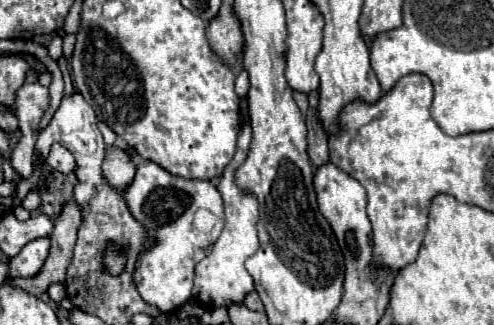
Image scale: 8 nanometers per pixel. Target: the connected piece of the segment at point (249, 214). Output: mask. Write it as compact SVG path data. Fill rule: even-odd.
M245 124L239 132L237 138L237 152L233 156L233 160L225 166L225 172L219 178L217 190L223 196L223 204L225 204L225 228L221 232L221 236L217 238L217 242L213 244L211 252L197 262L195 266L195 278L193 278L193 298L201 300L203 304L217 308L217 306L229 306L229 304L243 304L245 296L251 294L255 290L253 278L251 274L245 270L245 260L249 256L253 256L259 248L259 240L257 240L257 220L259 220L259 204L257 198L247 192L241 190L235 184L235 170L245 162L247 154L249 154L249 146L251 146L251 126Z

